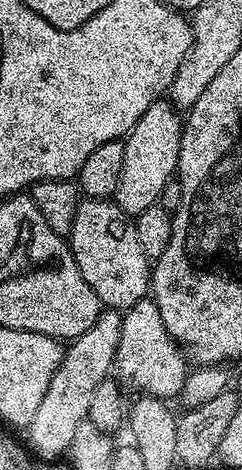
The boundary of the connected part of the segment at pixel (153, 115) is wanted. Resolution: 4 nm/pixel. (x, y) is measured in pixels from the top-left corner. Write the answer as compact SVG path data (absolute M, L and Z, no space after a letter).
M167 98L156 99L150 109L146 109L146 113L138 117L123 140L122 177L118 177L114 196L114 201L127 215L134 217L142 213L142 209L150 209L159 204L162 189L166 189L166 185L173 182L177 174L183 132L181 112Z

